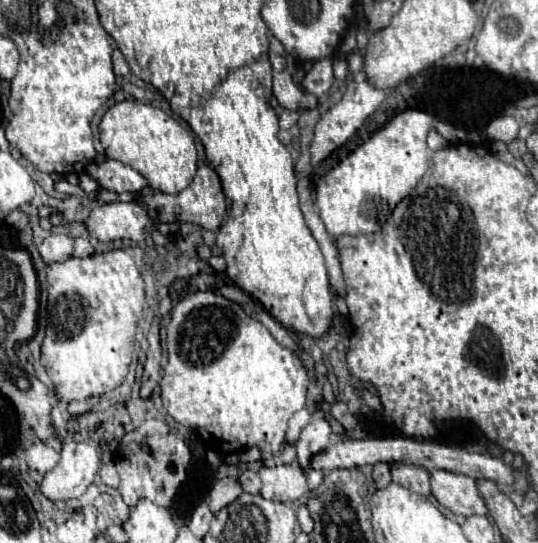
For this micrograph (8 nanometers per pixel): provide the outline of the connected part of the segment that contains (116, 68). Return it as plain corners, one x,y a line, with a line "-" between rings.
117,48
113,50
113,72
115,72
115,76
119,76
119,78
123,78
123,76
129,74
129,66
127,66
123,54
121,54

